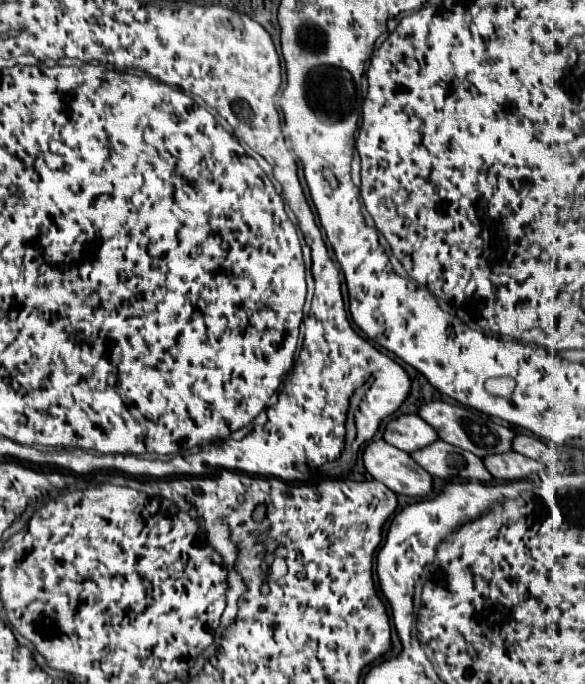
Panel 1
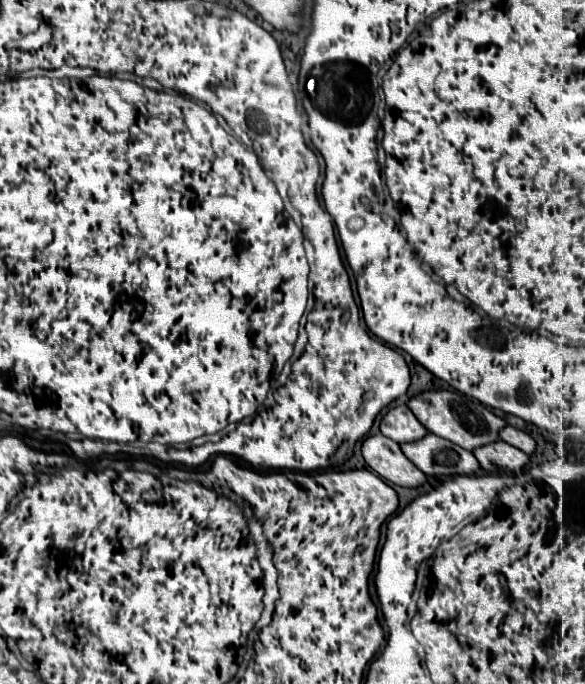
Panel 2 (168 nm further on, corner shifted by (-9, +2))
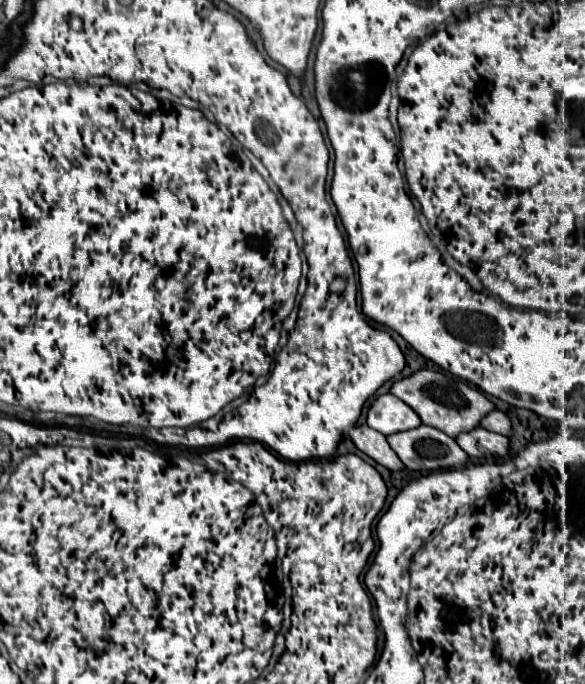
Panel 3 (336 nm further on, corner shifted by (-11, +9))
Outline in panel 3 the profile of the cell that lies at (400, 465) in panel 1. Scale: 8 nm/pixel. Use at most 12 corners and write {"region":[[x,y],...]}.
{"region":[[368,425],[348,431],[352,443],[390,471],[404,465],[386,437]]}

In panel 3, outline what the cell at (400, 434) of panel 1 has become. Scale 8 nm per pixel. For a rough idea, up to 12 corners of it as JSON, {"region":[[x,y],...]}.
{"region":[[390,393],[370,405],[366,423],[382,435],[422,425],[404,401]]}

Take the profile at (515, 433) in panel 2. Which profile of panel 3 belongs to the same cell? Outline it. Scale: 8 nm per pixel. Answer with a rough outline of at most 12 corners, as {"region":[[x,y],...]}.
{"region":[[494,409],[484,415],[480,427],[512,435],[512,425],[506,413]]}

